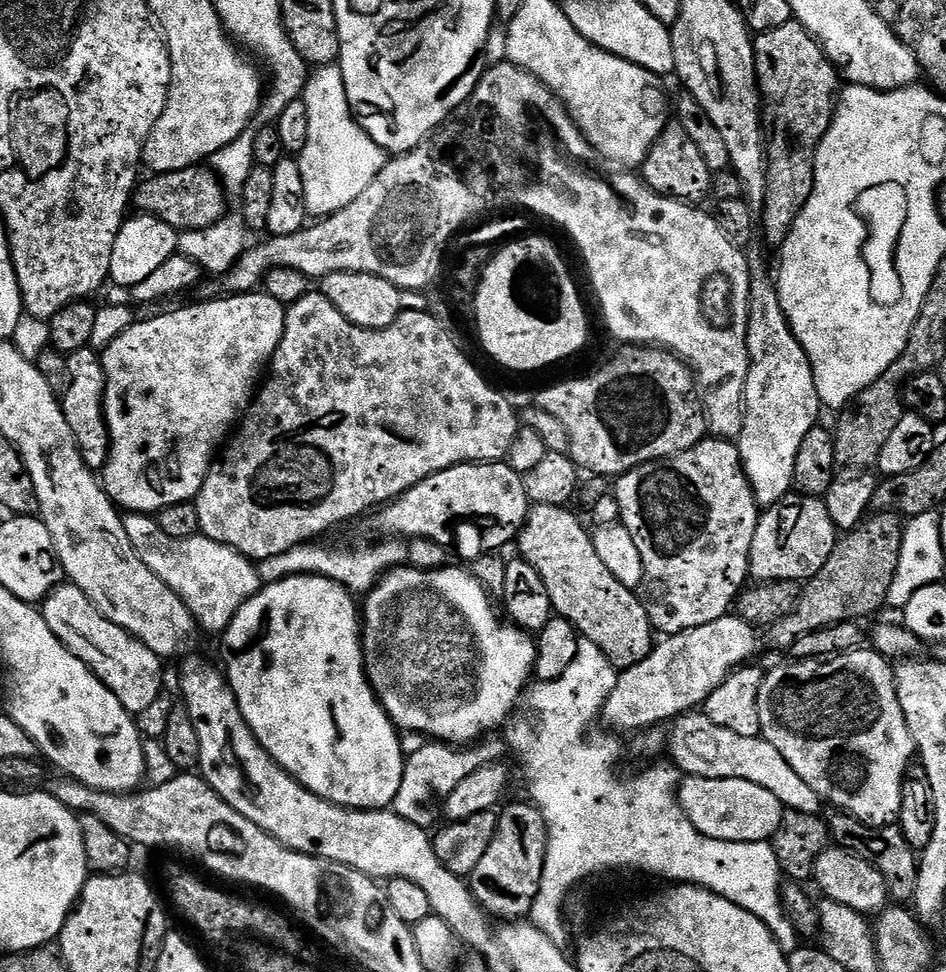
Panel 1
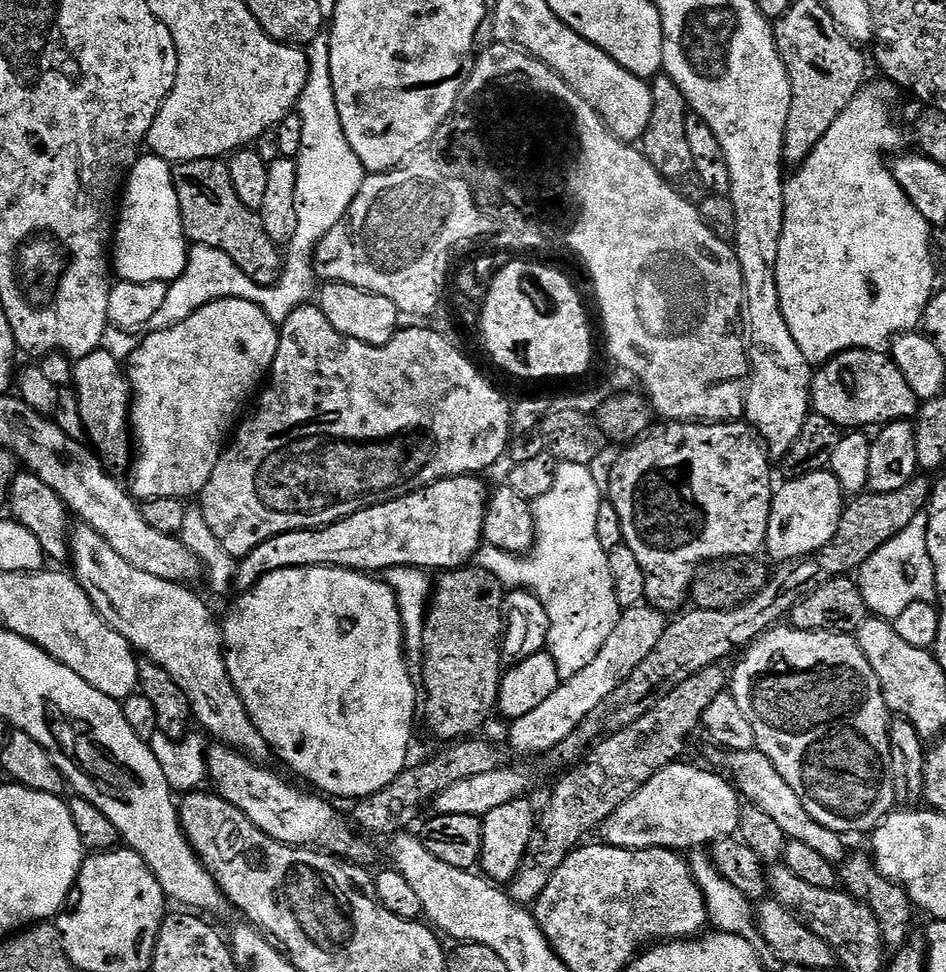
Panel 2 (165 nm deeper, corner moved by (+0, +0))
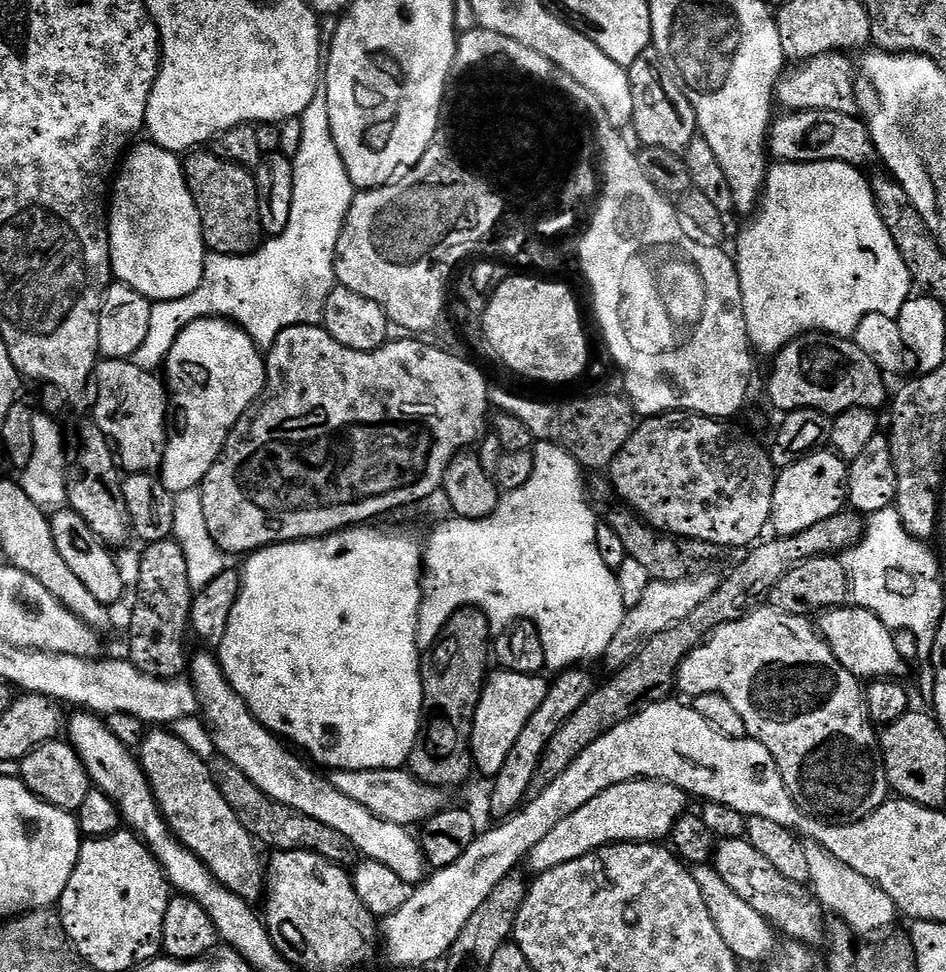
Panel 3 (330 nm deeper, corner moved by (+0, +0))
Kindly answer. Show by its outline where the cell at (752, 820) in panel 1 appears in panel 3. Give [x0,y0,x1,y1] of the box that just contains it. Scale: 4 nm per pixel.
[526,780,688,874]

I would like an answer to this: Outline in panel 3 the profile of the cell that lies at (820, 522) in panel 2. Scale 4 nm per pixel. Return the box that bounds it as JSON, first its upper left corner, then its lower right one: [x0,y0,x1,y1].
[770,450,848,536]

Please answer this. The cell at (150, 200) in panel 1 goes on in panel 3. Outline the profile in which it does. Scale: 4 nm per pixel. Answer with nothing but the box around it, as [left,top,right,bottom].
[183,150,265,256]

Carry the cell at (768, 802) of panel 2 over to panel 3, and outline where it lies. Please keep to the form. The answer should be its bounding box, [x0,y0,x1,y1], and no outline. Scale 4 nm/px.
[805,843,898,938]

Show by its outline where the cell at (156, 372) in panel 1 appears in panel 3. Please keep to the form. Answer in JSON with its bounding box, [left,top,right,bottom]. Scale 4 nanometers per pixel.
[158,318,268,494]

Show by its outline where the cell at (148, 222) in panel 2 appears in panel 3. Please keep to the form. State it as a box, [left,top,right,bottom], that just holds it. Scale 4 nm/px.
[108,142,206,302]

